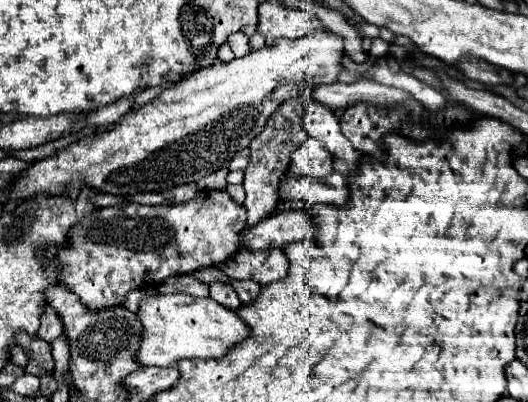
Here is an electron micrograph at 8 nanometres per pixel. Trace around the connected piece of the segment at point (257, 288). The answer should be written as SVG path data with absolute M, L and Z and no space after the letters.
M233 281L231 283L233 285L233 289L237 291L237 295L239 295L239 299L243 301L243 303L253 303L255 299L257 299L257 295L261 293L261 285L257 283L257 281Z

